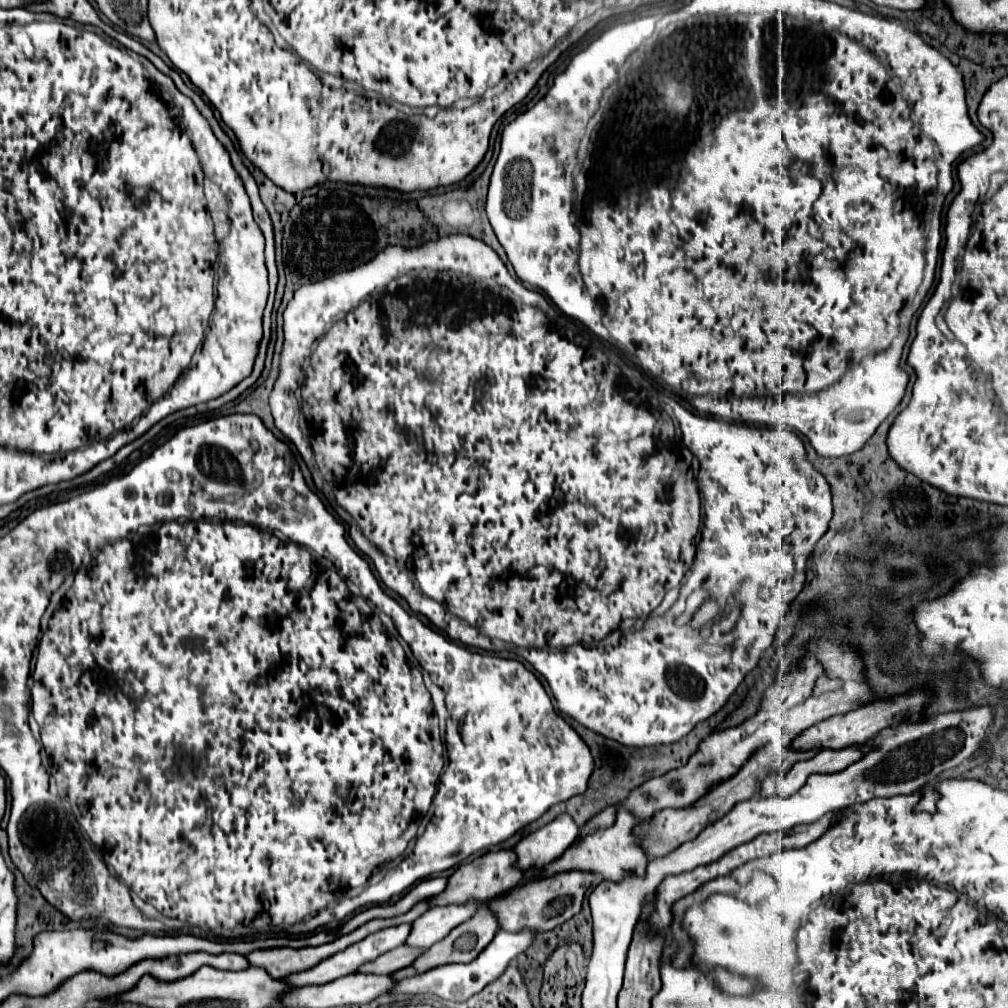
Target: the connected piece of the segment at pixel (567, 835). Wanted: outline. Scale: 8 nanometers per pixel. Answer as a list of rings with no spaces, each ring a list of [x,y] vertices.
[[[559,815],[555,821],[537,829],[535,833],[529,833],[513,847],[517,855],[515,867],[527,871],[531,867],[547,865],[549,861],[563,855],[577,835],[579,827],[573,823],[573,819],[569,815]]]

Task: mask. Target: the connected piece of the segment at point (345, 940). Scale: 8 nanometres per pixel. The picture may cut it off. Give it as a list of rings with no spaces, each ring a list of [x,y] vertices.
[[[421,901],[421,903],[417,903],[413,909],[409,909],[405,915],[391,917],[391,919],[373,919],[373,921],[357,927],[357,929],[351,931],[349,935],[343,935],[341,939],[335,939],[335,941],[325,943],[325,945],[303,947],[303,949],[289,949],[289,947],[287,947],[287,949],[285,949],[285,947],[281,947],[281,949],[257,949],[257,951],[251,951],[249,955],[245,955],[245,959],[247,959],[251,965],[255,965],[255,967],[265,969],[273,979],[283,979],[283,977],[287,977],[287,975],[291,975],[291,973],[305,971],[305,969],[317,965],[321,959],[325,959],[325,957],[329,957],[329,955],[335,955],[337,951],[343,951],[345,947],[349,947],[349,945],[365,939],[365,935],[371,935],[371,933],[375,933],[375,931],[379,931],[379,929],[385,929],[385,927],[393,927],[393,925],[401,925],[401,923],[413,923],[413,919],[417,919],[419,915],[423,915],[425,909],[429,909],[429,905],[427,905],[427,901]]]

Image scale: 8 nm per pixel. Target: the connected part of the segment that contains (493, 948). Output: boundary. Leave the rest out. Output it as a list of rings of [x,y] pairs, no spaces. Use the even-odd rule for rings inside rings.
[[[527,929],[521,931],[521,933],[497,931],[497,935],[489,943],[489,947],[485,947],[481,951],[481,955],[477,959],[473,959],[473,963],[441,965],[441,967],[425,971],[425,973],[421,973],[417,977],[401,979],[401,981],[397,981],[393,985],[393,989],[389,993],[409,993],[409,995],[433,993],[433,995],[437,995],[441,999],[447,999],[447,1001],[467,1001],[469,997],[477,995],[485,985],[489,985],[493,979],[497,979],[497,975],[501,975],[501,971],[505,971],[509,961],[513,961],[521,951],[525,951],[525,947],[529,947],[531,939],[533,939],[533,933],[527,931]]]

